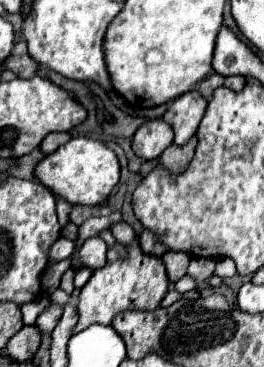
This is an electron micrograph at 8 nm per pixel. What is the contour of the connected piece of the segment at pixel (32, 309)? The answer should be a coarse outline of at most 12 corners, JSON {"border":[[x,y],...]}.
{"border":[[49,298],[21,306],[23,322],[35,324],[37,316],[49,308]]}

